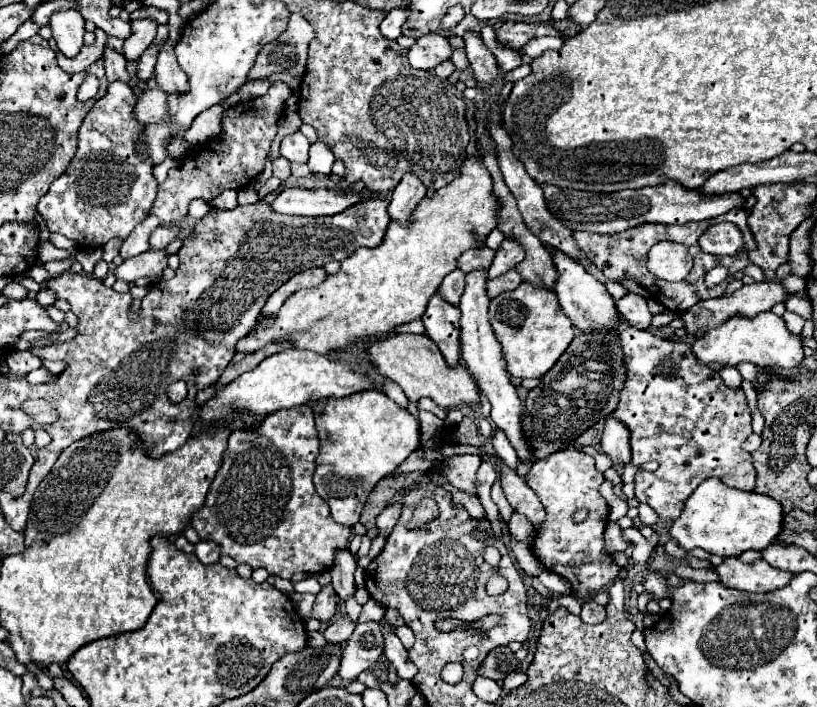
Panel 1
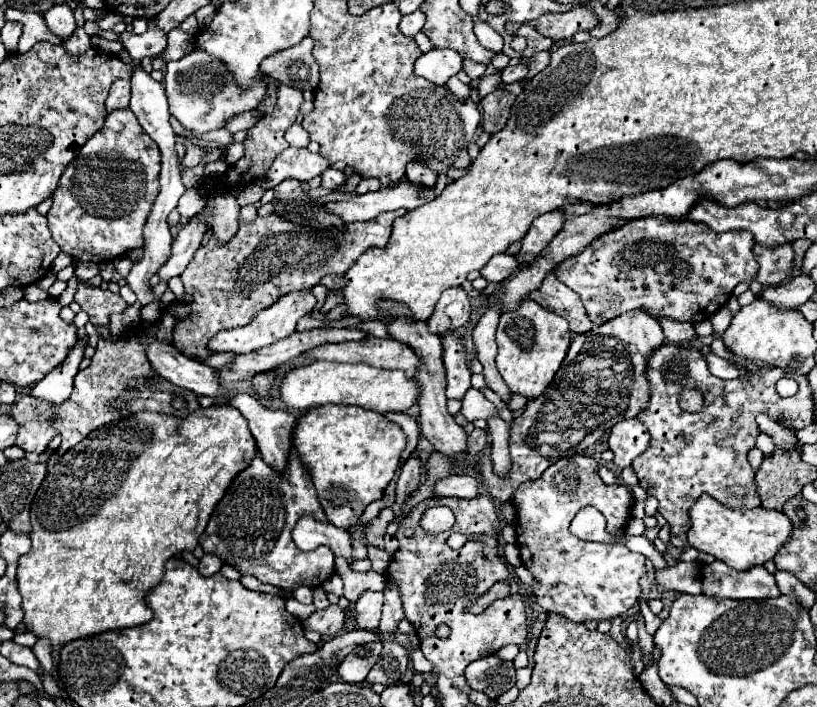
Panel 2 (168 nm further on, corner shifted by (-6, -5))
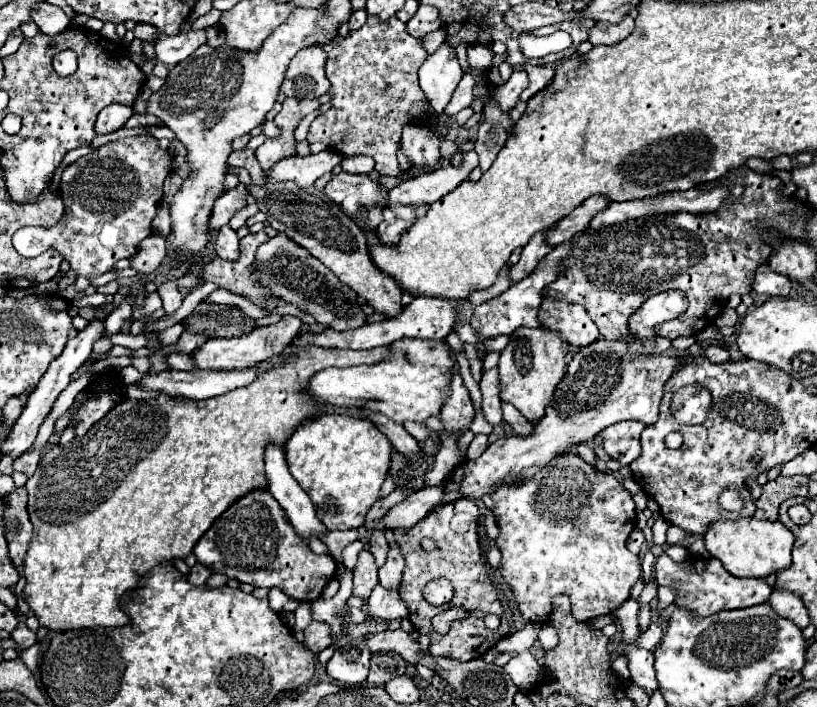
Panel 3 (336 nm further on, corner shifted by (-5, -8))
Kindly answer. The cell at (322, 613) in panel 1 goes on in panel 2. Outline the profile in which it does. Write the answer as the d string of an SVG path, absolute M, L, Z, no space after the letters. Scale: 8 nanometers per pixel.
M329 605L327 609L315 611L311 617L307 617L303 621L305 629L317 631L327 637L337 635L343 629L343 623L345 623L345 609L339 605Z

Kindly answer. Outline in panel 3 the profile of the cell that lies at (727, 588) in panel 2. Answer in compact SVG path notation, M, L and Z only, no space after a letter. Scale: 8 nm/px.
M662 552L656 558L654 564L654 574L658 580L658 586L670 586L676 592L674 604L678 608L686 608L696 616L710 616L718 614L722 610L734 610L734 608L748 608L756 604L768 602L772 588L760 580L760 578L736 578L730 572L724 570L722 562L716 558L698 558L698 556L688 556L684 562L674 562L666 552Z

